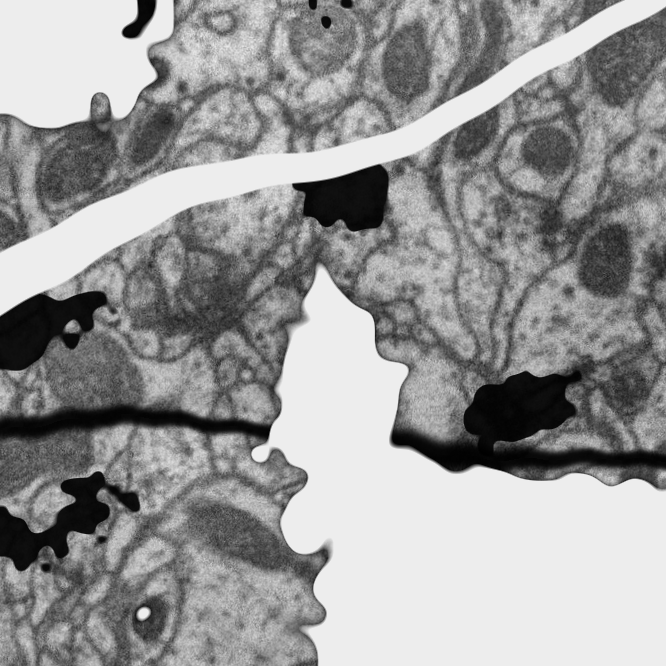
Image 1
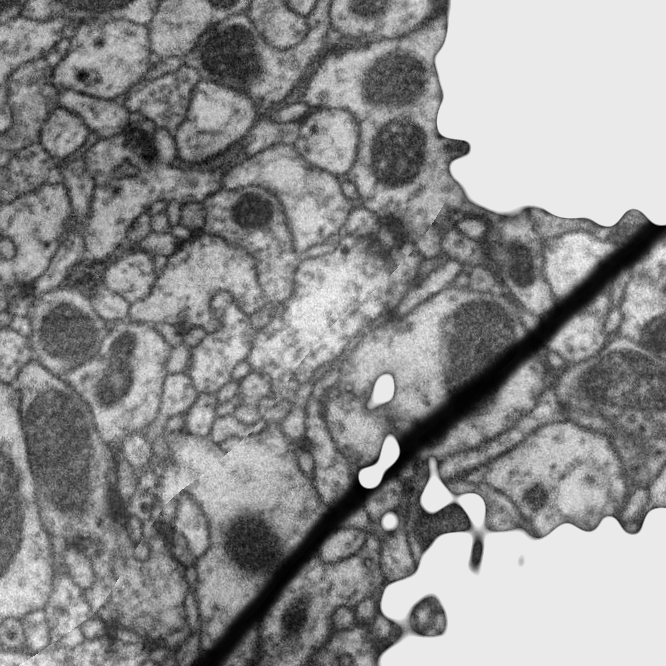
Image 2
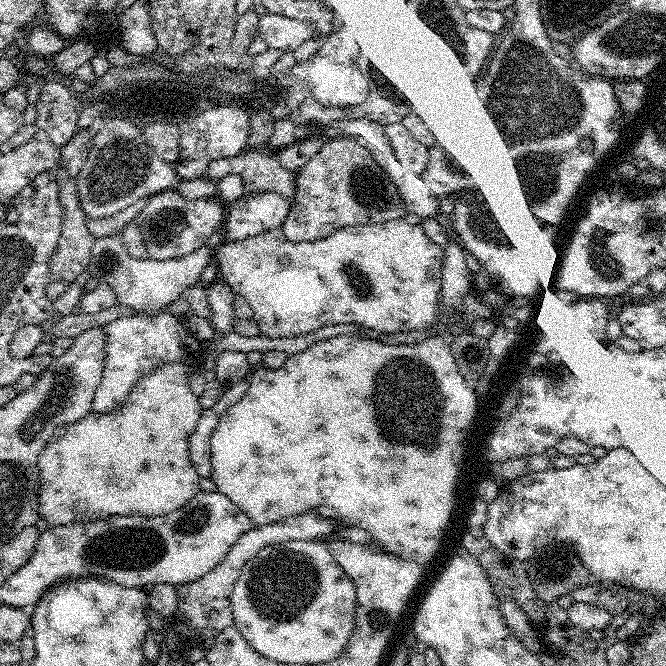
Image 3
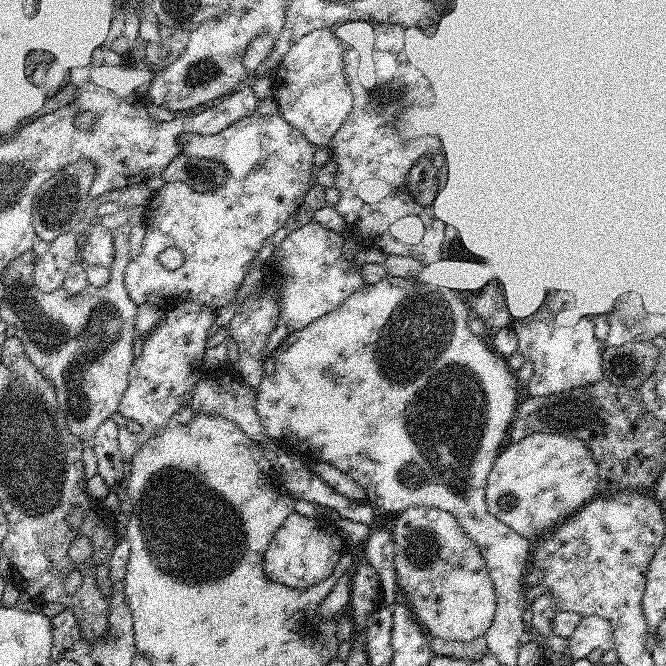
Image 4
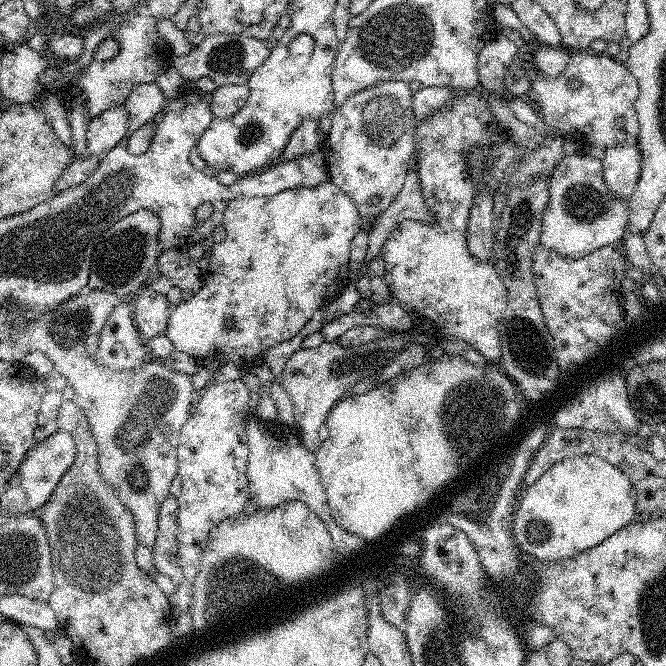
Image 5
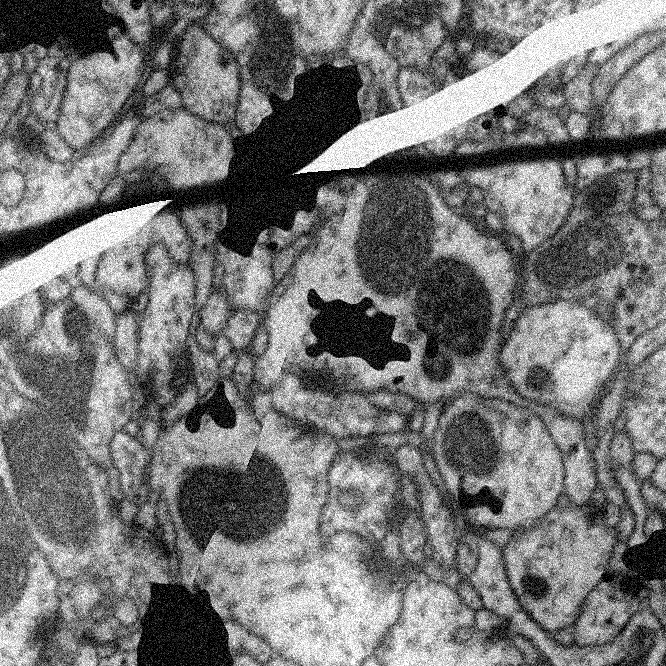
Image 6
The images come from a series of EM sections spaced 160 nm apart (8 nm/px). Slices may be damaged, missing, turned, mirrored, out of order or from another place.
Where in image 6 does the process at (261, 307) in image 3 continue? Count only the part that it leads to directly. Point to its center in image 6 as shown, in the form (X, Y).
(245, 272)

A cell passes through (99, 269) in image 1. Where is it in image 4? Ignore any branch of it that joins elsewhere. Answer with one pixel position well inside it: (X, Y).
(99, 250)

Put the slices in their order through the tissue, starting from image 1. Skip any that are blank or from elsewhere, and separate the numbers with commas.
1, 5, 4, 6, 2, 3

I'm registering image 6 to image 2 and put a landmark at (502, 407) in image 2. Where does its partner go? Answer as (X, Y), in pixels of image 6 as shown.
(486, 312)

